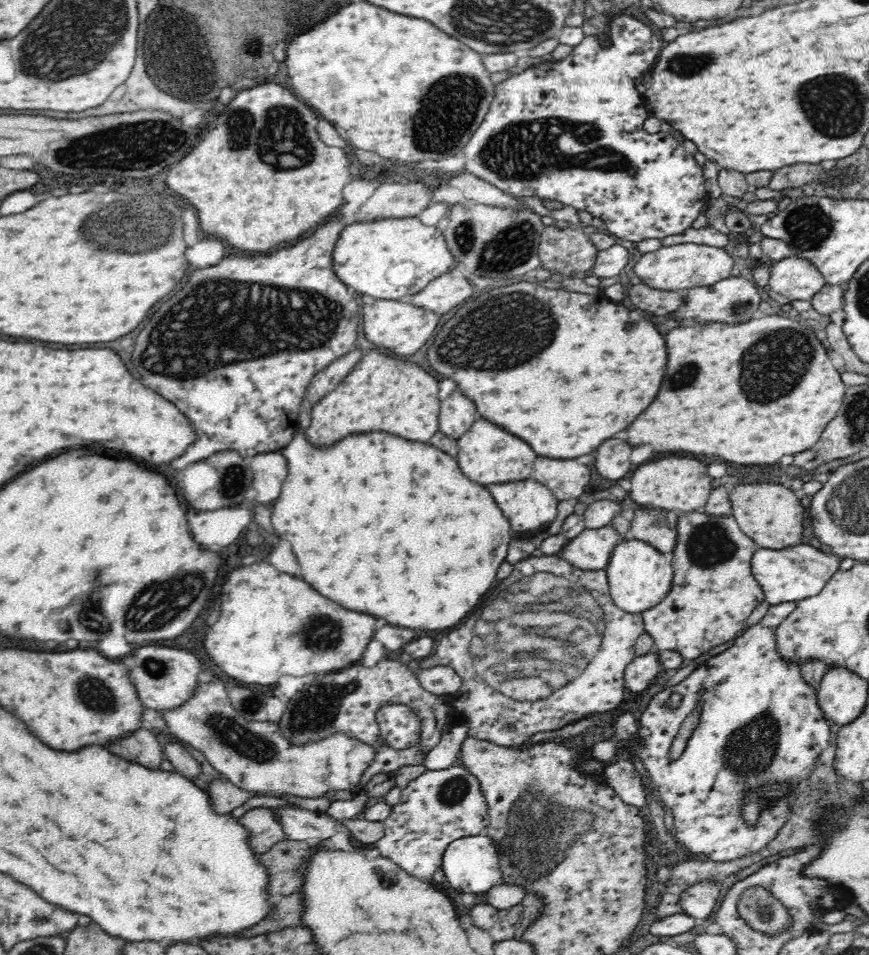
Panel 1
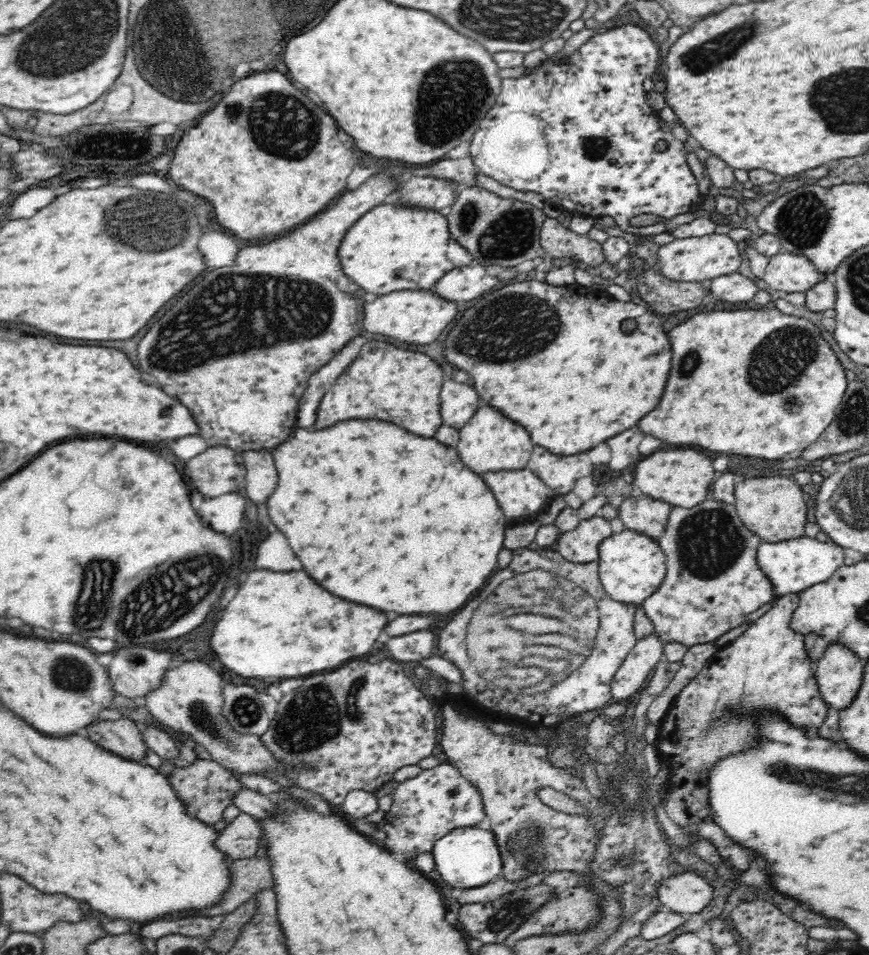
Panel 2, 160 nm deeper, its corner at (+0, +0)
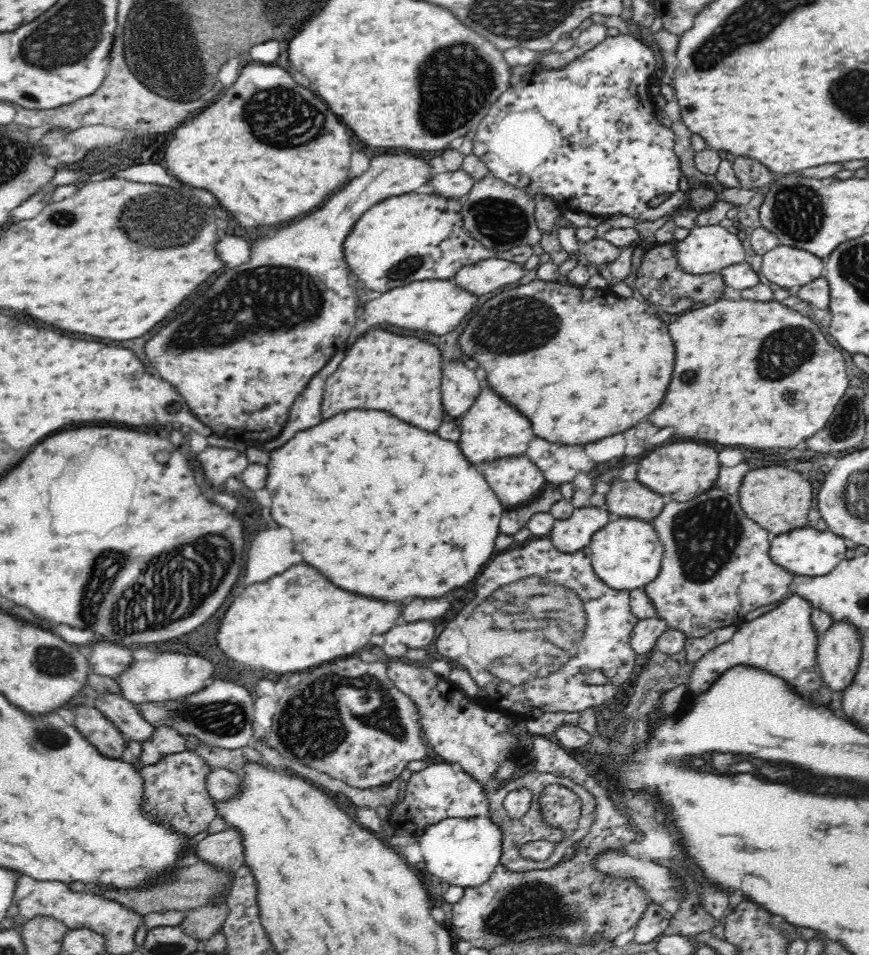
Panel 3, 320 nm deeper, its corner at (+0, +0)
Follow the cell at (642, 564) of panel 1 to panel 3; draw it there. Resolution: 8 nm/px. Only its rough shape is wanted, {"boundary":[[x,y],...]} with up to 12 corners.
{"boundary":[[611,517],[590,536],[614,590],[644,588],[663,544],[651,521]]}

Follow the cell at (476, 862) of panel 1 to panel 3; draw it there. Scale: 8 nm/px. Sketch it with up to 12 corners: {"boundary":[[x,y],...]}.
{"boundary":[[489,817],[446,818],[417,838],[425,869],[480,886],[501,862]]}

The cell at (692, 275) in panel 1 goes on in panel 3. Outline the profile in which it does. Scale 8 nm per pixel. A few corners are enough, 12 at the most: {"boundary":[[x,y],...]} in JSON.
{"boundary":[[719,224],[675,242],[690,274],[745,262],[742,238]]}

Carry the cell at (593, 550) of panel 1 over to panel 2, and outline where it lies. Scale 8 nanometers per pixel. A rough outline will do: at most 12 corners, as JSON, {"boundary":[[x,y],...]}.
{"boundary":[[596,514],[561,532],[553,547],[570,562],[598,560],[611,534]]}

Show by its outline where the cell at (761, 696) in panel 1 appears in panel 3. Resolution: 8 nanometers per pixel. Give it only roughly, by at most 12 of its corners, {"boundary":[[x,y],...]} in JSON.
{"boundary":[[788,594],[698,660],[700,692],[730,666],[767,670],[802,696],[823,680],[813,606]]}

